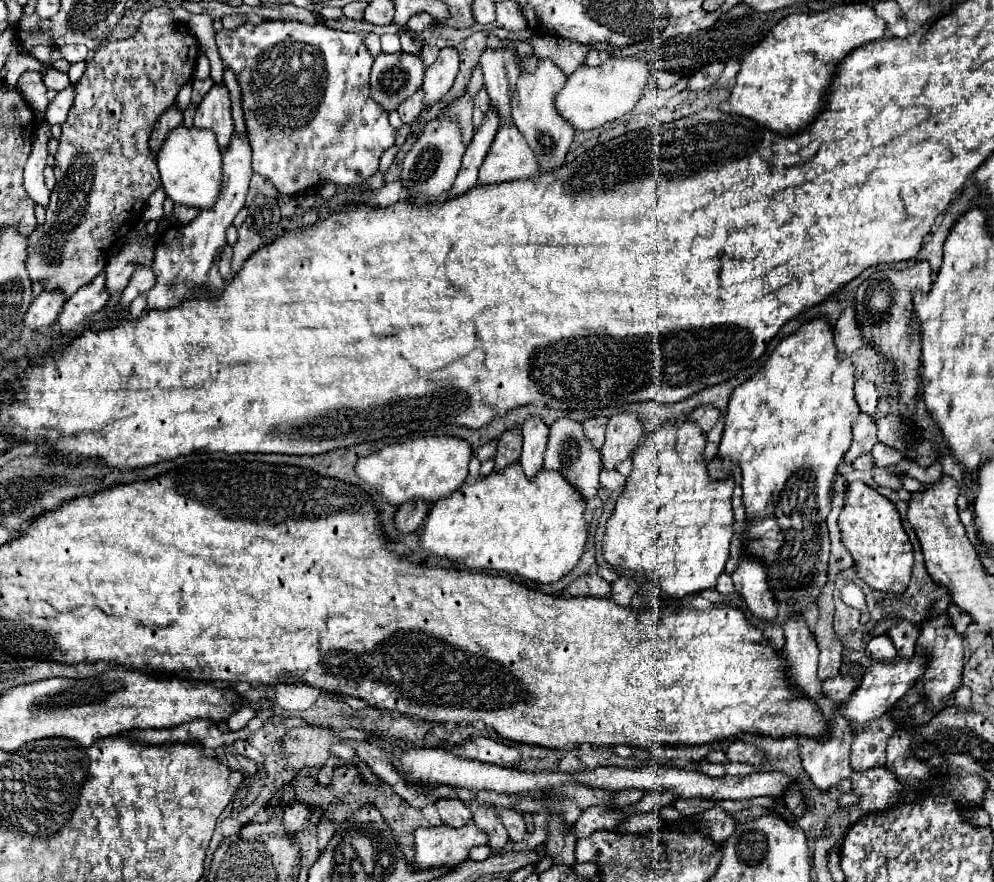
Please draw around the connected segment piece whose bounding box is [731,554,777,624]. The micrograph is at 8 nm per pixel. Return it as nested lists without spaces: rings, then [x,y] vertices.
[[[743,554],[731,578],[733,578],[735,590],[747,602],[747,608],[753,612],[753,616],[773,624],[777,616],[777,606],[775,606],[775,598],[767,584],[763,562]]]

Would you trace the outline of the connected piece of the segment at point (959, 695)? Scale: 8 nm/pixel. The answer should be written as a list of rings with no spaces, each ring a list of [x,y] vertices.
[[[961,686],[955,692],[955,706],[963,708],[963,710],[971,710],[971,690],[967,686]]]

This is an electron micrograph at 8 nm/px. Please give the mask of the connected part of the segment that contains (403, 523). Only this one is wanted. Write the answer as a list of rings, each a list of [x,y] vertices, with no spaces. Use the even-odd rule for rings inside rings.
[[[409,502],[409,504],[403,504],[403,508],[399,508],[395,512],[397,532],[401,532],[401,534],[417,532],[419,526],[423,524],[425,516],[427,516],[427,502]]]

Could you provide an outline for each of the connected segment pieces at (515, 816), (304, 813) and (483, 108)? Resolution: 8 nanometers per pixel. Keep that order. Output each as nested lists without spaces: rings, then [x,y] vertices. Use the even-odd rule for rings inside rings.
[[[491,806],[491,808],[499,814],[499,820],[501,820],[503,826],[507,828],[511,840],[521,840],[523,834],[525,834],[525,822],[523,822],[521,814],[515,812],[515,810],[503,808],[503,806]]]
[[[293,804],[293,806],[289,806],[285,810],[285,814],[283,814],[283,826],[285,826],[287,834],[291,834],[291,836],[295,836],[301,830],[311,828],[313,822],[311,822],[309,808],[305,804]]]
[[[481,88],[479,94],[475,96],[475,112],[473,112],[473,120],[475,124],[479,126],[481,120],[487,116],[487,110],[491,110],[491,102],[489,102],[489,96],[487,96],[487,90]]]

